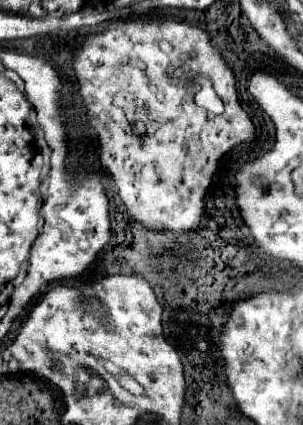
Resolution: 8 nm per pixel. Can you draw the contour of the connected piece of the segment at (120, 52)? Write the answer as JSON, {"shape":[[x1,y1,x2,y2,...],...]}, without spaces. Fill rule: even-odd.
{"shape":[[158,17,158,19,138,19,138,21,116,21,104,33,88,35,80,51,74,59,74,73,80,83,80,95,86,103,90,123,100,137,100,163,116,179,118,193,128,213,150,229,162,227,172,233,196,233,200,217,204,213,202,197,206,195,206,189,212,183,218,159,224,153,228,153,232,147,254,137,254,125,248,113,238,103,234,75,228,69,228,65,222,61,218,45,214,45,210,35,198,27,190,27,184,21],[184,67,186,67,186,77,192,79,194,85,198,85,196,79,200,75,212,81,212,87,224,105,224,113,214,115,194,105,192,95,188,95,188,89,184,87,184,83,178,83,178,81,184,81],[134,125,136,127,142,125,140,127,140,131,144,133,142,139,134,139,130,135,130,129]]}

